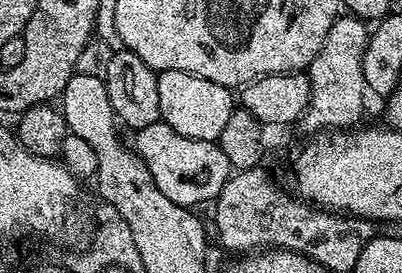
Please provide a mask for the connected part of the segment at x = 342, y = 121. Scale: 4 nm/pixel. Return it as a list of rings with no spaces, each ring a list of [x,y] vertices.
[[[337,16],[334,24],[330,24],[330,32],[326,32],[326,40],[322,40],[322,48],[318,48],[318,56],[314,56],[306,71],[310,100],[298,123],[299,129],[324,132],[329,128],[352,128],[359,123],[356,121],[364,110],[366,95],[362,56],[370,37],[369,27],[364,26],[367,26],[365,19],[355,16]]]

